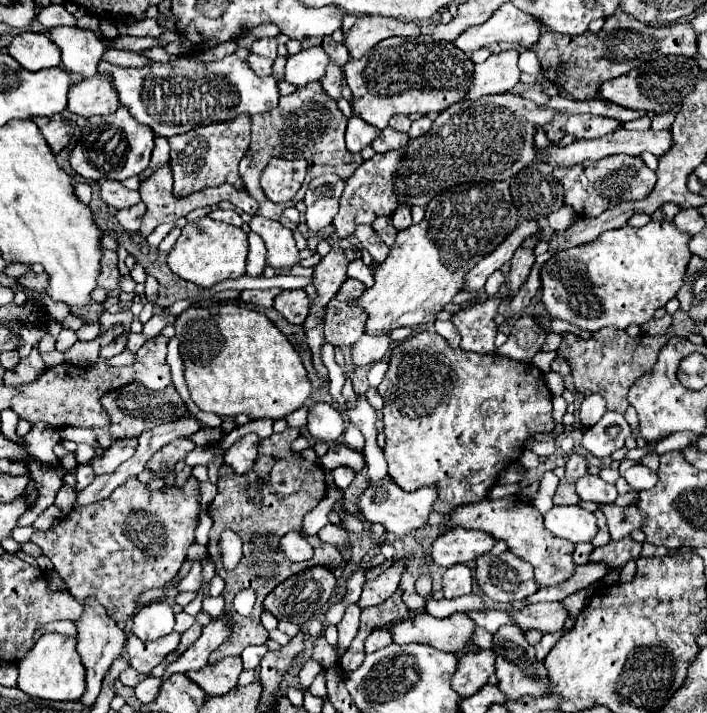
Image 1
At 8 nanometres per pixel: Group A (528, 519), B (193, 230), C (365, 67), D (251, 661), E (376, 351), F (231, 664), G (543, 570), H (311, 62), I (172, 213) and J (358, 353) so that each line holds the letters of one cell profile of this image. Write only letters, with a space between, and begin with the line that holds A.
A G
B
C
D
E J
F
H
I

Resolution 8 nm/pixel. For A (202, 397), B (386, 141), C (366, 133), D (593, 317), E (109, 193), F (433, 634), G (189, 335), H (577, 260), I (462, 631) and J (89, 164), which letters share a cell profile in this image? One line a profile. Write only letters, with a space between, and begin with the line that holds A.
A G
B
C
D H
E
F I
J

